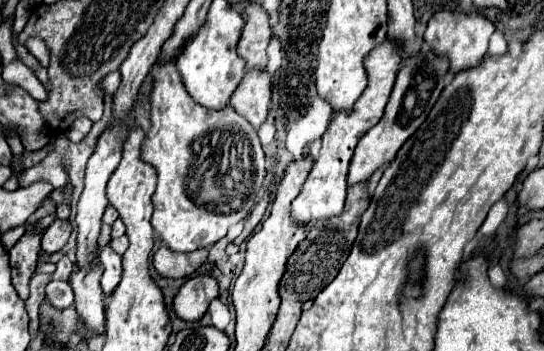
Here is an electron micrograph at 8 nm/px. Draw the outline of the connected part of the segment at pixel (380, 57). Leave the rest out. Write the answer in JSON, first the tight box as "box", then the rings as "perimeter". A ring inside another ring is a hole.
{"box":[291,37,401,223],"perimeter":[[[387,37],[381,45],[375,45],[375,49],[371,49],[371,53],[365,57],[363,65],[365,65],[367,79],[369,79],[367,89],[355,101],[349,113],[343,113],[343,111],[333,113],[333,119],[321,141],[319,157],[315,159],[315,165],[311,173],[307,175],[303,189],[291,207],[291,215],[297,223],[309,223],[313,219],[329,219],[341,213],[343,203],[345,203],[345,193],[347,193],[347,169],[349,169],[353,151],[359,139],[365,135],[365,131],[371,129],[383,117],[383,109],[393,89],[395,75],[401,67],[401,49],[397,49],[397,41],[389,41]]]}

